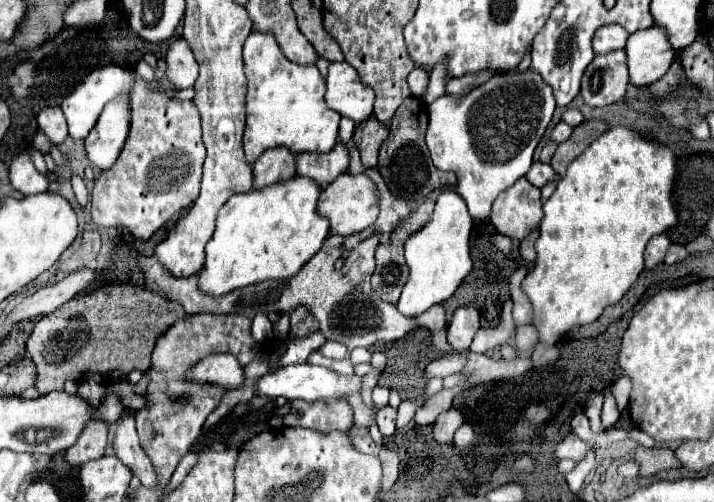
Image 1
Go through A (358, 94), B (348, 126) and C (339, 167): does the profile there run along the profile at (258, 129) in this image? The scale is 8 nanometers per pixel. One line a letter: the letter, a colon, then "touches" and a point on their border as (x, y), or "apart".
A: touches (325, 101)
B: touches (338, 129)
C: touches (318, 152)

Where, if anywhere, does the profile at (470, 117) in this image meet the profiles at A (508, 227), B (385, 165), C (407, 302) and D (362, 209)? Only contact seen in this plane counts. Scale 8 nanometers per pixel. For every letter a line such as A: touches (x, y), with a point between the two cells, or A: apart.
A: touches (502, 192)
B: touches (429, 151)
C: touches (465, 204)
D: apart

